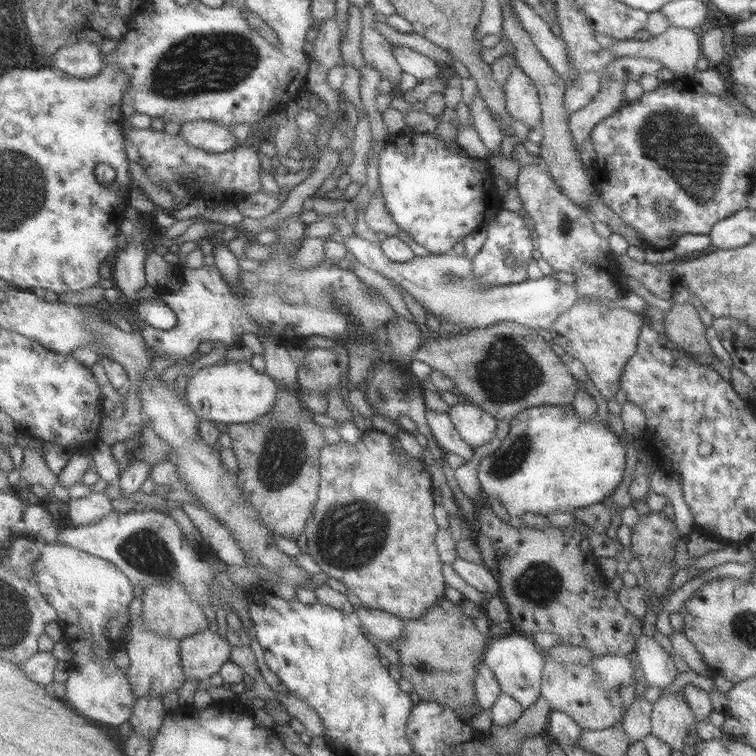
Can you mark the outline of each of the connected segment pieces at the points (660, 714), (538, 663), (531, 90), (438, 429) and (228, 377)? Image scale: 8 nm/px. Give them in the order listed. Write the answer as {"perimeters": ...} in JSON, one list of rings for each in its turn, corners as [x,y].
{"perimeters":[[[[683,691],[660,697],[651,713],[651,734],[676,751],[684,751],[700,740],[697,721]]],[[[519,629],[501,638],[493,638],[484,661],[497,674],[503,692],[517,698],[525,709],[536,706],[543,695],[543,680],[547,668],[547,651],[541,648],[534,635],[523,634]]],[[[516,61],[516,67],[513,67],[514,72],[512,73],[511,79],[507,86],[507,95],[509,102],[509,111],[515,120],[520,120],[525,123],[529,128],[541,130],[543,124],[543,102],[541,99],[541,94],[538,86],[532,77],[519,66],[518,61]]],[[[429,410],[428,416],[436,438],[448,452],[458,454],[466,461],[474,458],[475,448],[460,434],[451,413]]],[[[231,360],[194,372],[185,400],[203,420],[238,425],[268,414],[278,402],[280,389],[270,374],[254,368],[251,361]]]]}

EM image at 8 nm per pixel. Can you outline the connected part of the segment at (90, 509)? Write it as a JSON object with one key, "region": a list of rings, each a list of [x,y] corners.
{"region":[[[91,492],[81,499],[70,499],[70,517],[76,526],[88,526],[115,512],[113,498],[104,492]]]}

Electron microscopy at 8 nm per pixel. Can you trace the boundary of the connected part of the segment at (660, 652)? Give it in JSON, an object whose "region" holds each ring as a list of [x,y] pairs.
{"region":[[[645,634],[639,636],[635,652],[645,674],[646,686],[666,689],[680,673],[671,654],[664,651],[658,641]]]}

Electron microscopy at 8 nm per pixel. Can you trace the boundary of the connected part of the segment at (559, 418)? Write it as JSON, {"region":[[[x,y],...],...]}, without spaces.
{"region":[[[570,404],[560,406],[537,406],[525,410],[510,421],[510,430],[507,437],[502,441],[498,450],[483,460],[481,469],[479,470],[479,477],[489,501],[494,498],[501,500],[504,503],[504,506],[508,508],[512,517],[521,517],[524,519],[524,516],[526,516],[528,512],[544,516],[560,512],[572,513],[572,511],[578,508],[588,507],[591,504],[602,503],[604,498],[612,496],[614,490],[617,488],[618,484],[620,484],[622,476],[624,476],[624,468],[626,466],[626,459],[624,455],[625,447],[622,446],[620,439],[616,436],[614,431],[611,432],[608,427],[601,423],[596,415],[590,420],[580,420],[580,417],[576,414],[574,407]]]}

